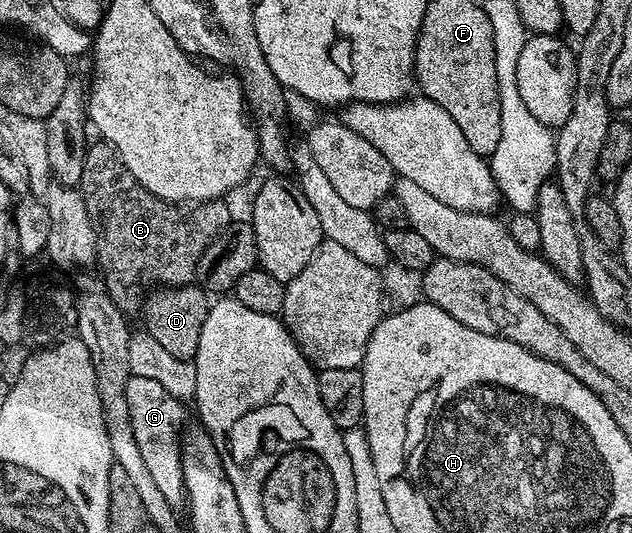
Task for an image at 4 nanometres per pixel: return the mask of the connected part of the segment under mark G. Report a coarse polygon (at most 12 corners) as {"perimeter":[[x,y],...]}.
{"perimeter":[[131,374],[128,416],[164,500],[186,502],[183,403]]}

